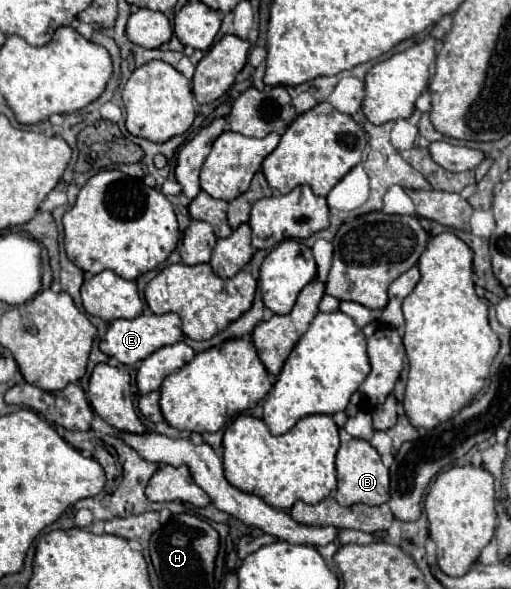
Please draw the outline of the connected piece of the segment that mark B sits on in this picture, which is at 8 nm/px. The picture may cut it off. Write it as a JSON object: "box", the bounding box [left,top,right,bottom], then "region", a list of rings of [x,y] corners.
{"box":[336,438,390,506],"region":[[[352,438],[350,442],[342,444],[336,454],[336,472],[338,472],[336,500],[340,506],[352,506],[352,504],[380,506],[380,504],[388,502],[388,498],[390,498],[388,468],[382,464],[380,454],[376,452],[376,448],[370,442]]]}

